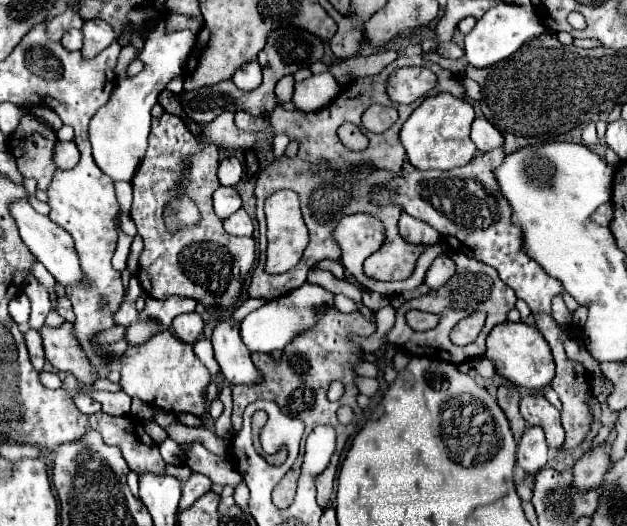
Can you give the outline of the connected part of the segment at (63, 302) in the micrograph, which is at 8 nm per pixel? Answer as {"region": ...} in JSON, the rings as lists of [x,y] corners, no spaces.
{"region":[[[57,284],[57,294],[59,294],[59,306],[57,306],[57,314],[61,314],[67,322],[75,322],[75,314],[73,314],[73,306],[71,306],[71,302],[63,296],[63,292],[65,292],[65,288],[61,286],[61,284]]]}

